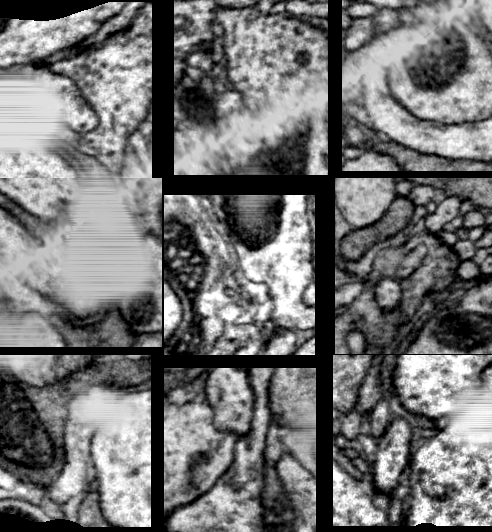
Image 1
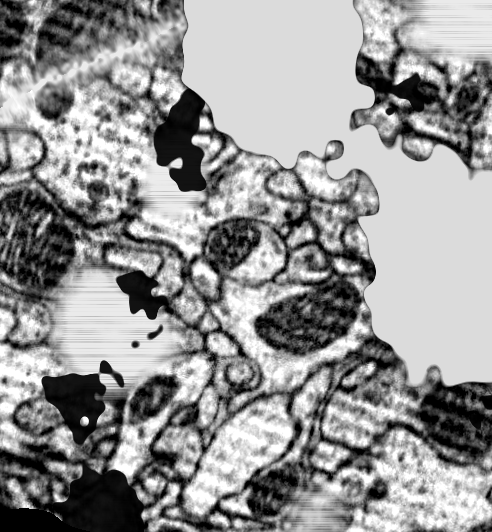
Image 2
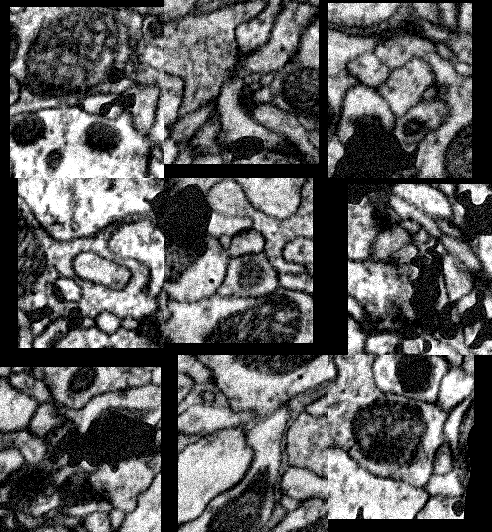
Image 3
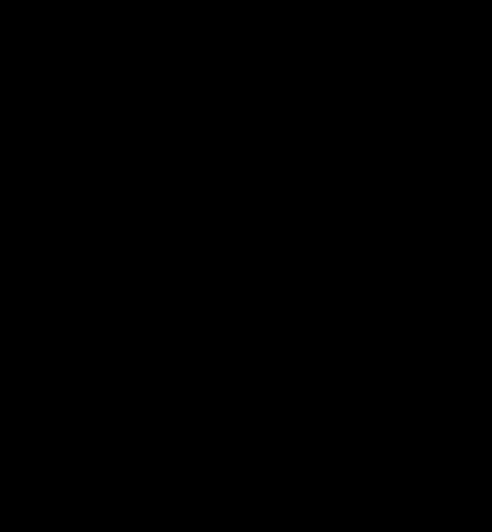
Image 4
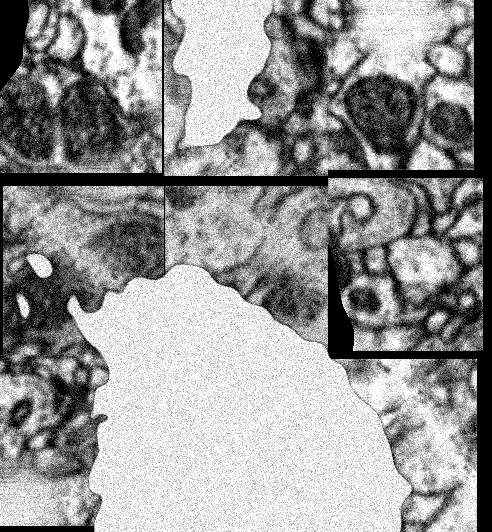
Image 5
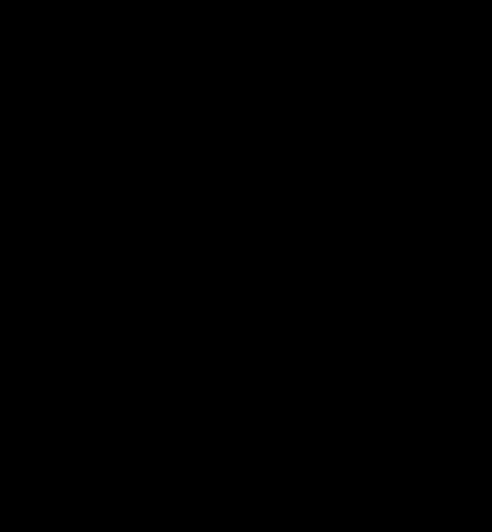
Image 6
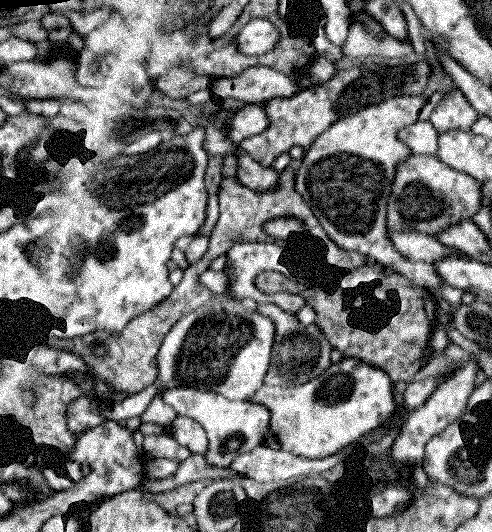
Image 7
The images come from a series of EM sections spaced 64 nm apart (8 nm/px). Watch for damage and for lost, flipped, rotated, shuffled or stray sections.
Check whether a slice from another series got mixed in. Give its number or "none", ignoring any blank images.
1

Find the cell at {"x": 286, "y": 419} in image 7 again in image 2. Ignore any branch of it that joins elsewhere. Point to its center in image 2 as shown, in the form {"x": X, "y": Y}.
{"x": 290, "y": 330}

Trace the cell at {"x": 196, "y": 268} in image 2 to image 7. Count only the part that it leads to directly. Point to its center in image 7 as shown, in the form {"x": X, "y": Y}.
{"x": 222, "y": 418}

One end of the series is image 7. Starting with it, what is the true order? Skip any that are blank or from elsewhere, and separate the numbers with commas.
7, 5, 3, 2

